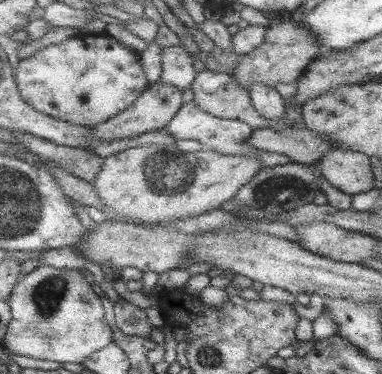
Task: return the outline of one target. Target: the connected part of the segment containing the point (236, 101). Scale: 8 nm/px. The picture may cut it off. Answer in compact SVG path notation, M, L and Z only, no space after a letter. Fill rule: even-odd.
M204 70L193 83L194 102L219 118L239 119L255 129L271 127L271 121L256 109L250 90L233 74Z

